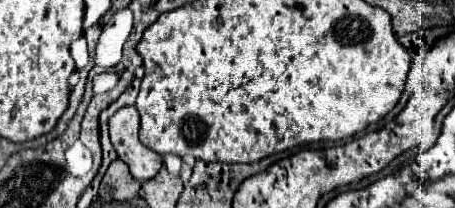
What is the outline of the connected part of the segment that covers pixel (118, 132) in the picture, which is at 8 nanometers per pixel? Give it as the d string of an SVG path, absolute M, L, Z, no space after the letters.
M136 107L118 109L110 117L108 127L110 127L112 145L118 153L118 157L130 167L132 177L140 183L152 179L162 167L162 157L156 151L152 151L150 147L140 143L140 139L138 139L140 117L138 117Z

